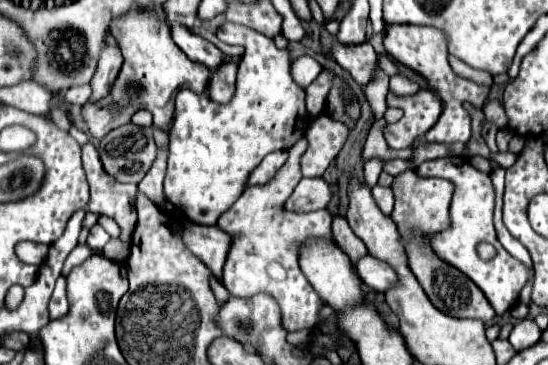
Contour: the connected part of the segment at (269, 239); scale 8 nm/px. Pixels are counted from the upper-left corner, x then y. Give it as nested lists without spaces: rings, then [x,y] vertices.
[[[301,139],[289,149],[289,159],[285,165],[263,185],[251,185],[243,191],[237,203],[225,211],[217,227],[231,235],[231,251],[223,267],[221,283],[235,297],[251,297],[257,293],[269,293],[277,299],[283,315],[283,327],[287,331],[299,331],[315,327],[319,323],[319,309],[323,301],[311,289],[309,281],[299,269],[299,247],[307,237],[333,237],[331,233],[331,213],[289,213],[283,209],[285,201],[301,181],[301,157],[307,149],[307,139]]]

